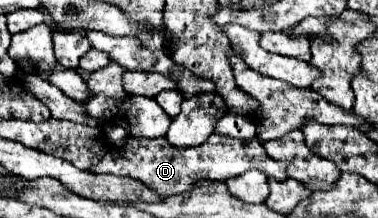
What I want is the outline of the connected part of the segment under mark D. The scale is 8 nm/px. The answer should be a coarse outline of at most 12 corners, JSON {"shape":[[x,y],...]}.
{"shape":[[211,135],[187,149],[129,137],[91,173],[127,175],[159,195],[197,179],[285,169],[261,141]]}

